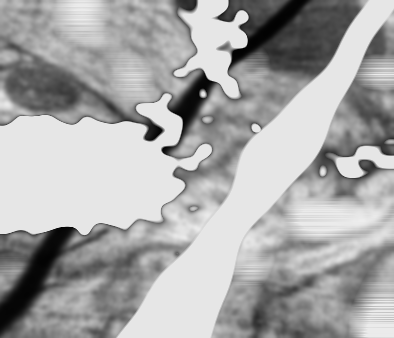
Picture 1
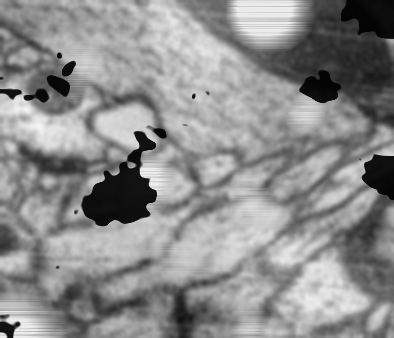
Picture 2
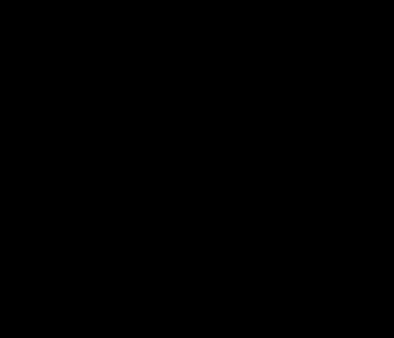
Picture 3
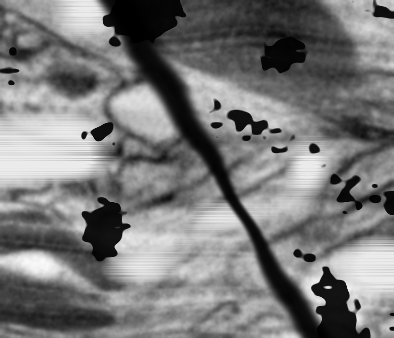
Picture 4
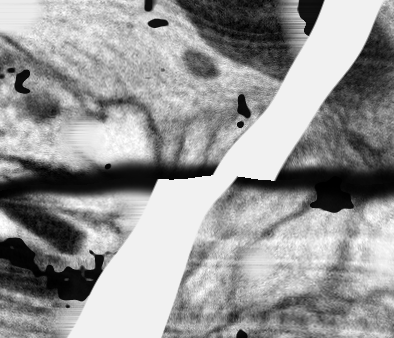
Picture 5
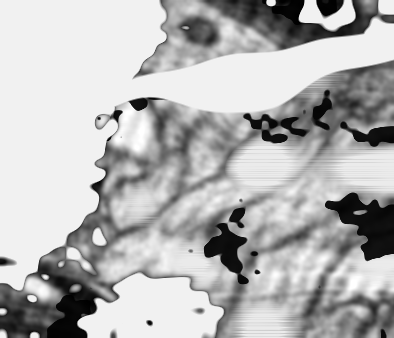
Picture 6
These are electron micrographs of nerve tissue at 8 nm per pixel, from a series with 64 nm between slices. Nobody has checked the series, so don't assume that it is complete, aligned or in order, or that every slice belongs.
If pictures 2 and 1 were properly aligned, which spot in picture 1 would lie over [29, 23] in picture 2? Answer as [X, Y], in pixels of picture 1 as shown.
[7, 26]

